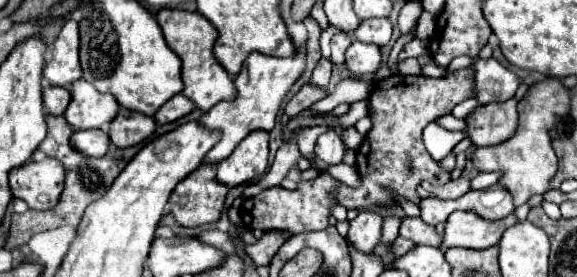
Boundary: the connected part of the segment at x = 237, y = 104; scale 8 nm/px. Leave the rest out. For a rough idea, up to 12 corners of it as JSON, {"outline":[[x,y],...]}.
{"outline":[[253,52],[235,78],[237,98],[199,118],[221,132],[203,164],[219,164],[255,130],[271,132],[305,68]]}

